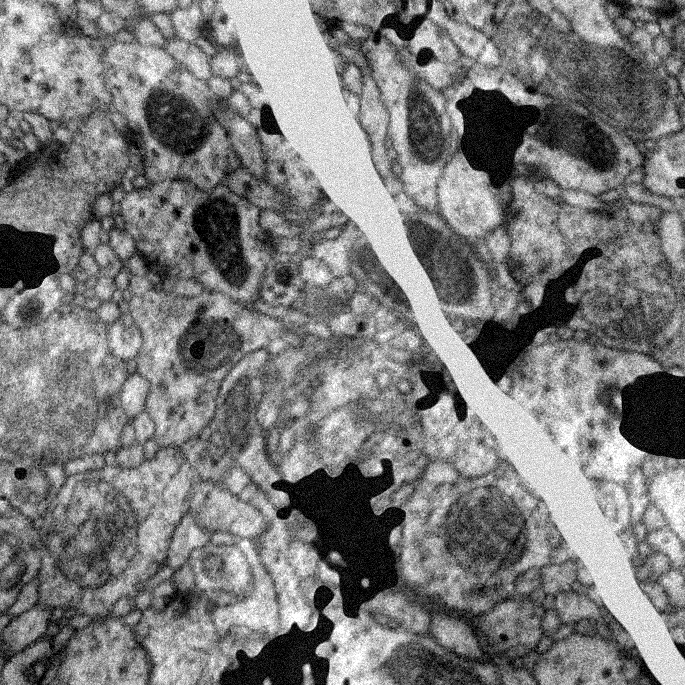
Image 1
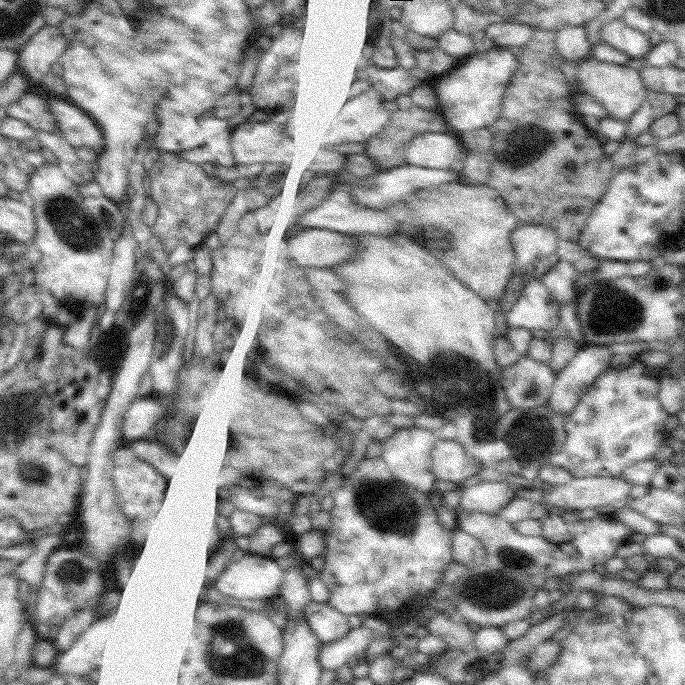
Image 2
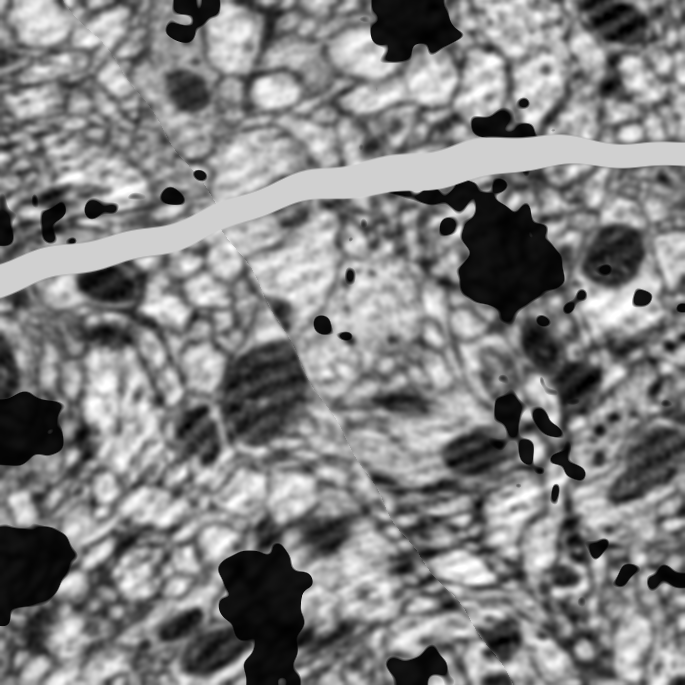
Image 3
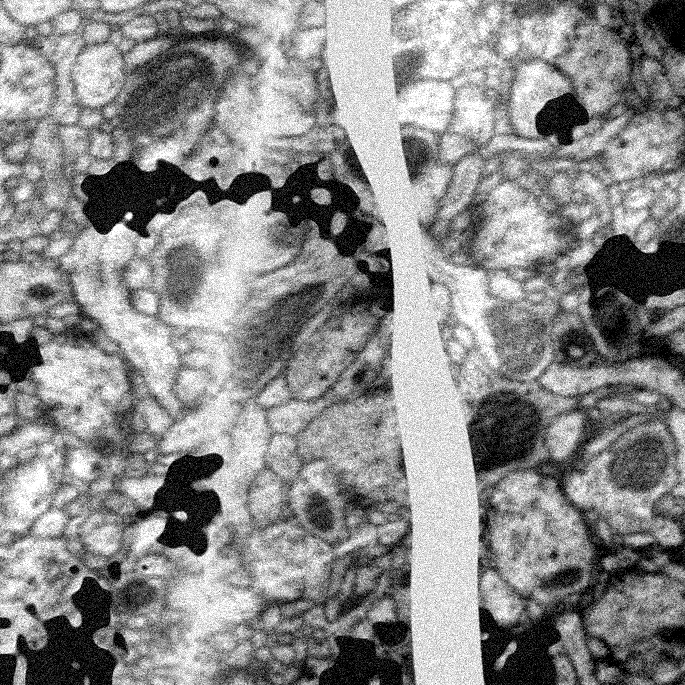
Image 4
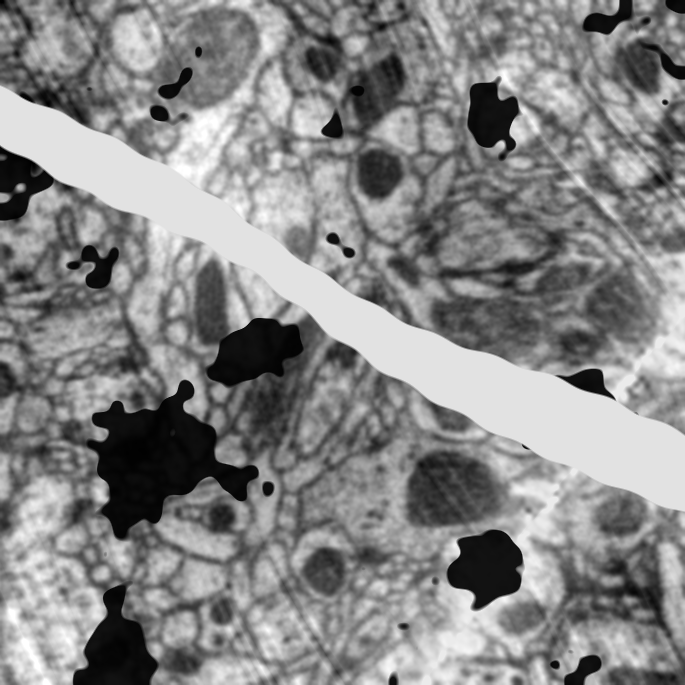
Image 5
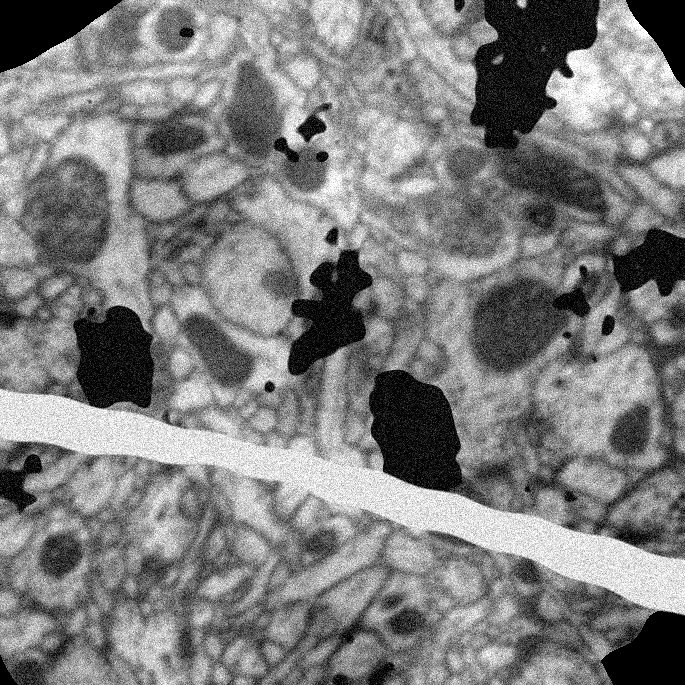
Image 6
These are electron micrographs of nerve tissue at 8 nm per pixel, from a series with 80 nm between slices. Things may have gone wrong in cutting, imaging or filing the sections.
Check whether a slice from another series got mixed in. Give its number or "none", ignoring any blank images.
1

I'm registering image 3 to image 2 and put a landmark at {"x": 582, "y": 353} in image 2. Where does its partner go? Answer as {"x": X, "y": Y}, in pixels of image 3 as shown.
{"x": 148, "y": 323}

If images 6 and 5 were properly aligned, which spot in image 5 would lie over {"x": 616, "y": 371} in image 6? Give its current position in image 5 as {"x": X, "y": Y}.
{"x": 530, "y": 560}

